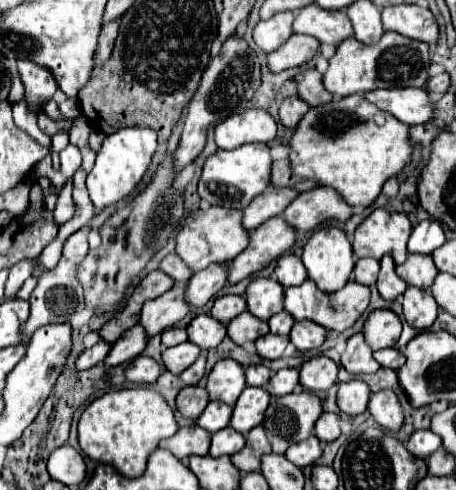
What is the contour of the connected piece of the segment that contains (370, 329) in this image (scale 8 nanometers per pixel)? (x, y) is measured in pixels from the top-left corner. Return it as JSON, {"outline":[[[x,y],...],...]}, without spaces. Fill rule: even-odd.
{"outline":[[[377,309],[369,313],[363,333],[373,351],[395,347],[401,335],[401,319],[389,309]]]}

